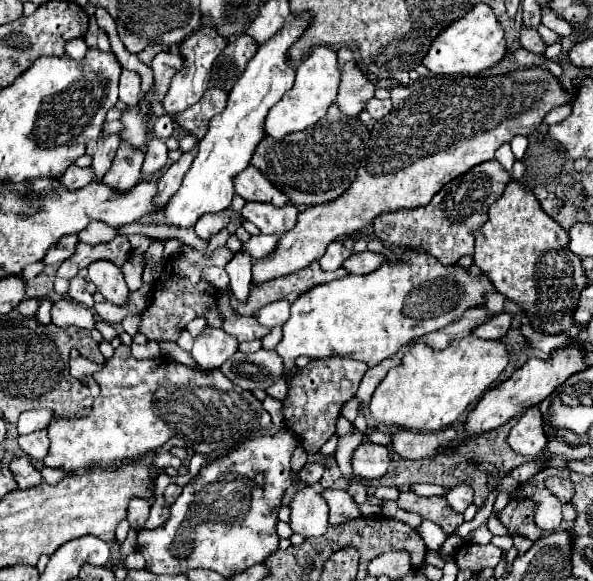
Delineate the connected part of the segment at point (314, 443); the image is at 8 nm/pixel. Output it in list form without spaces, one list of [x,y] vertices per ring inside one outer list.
[[[329,357],[329,359],[311,359],[305,367],[297,369],[287,379],[287,397],[283,399],[283,419],[285,427],[291,429],[297,437],[301,447],[307,451],[307,455],[319,453],[321,445],[327,443],[331,435],[335,435],[335,423],[339,419],[341,407],[345,401],[349,401],[369,367],[345,357]]]

